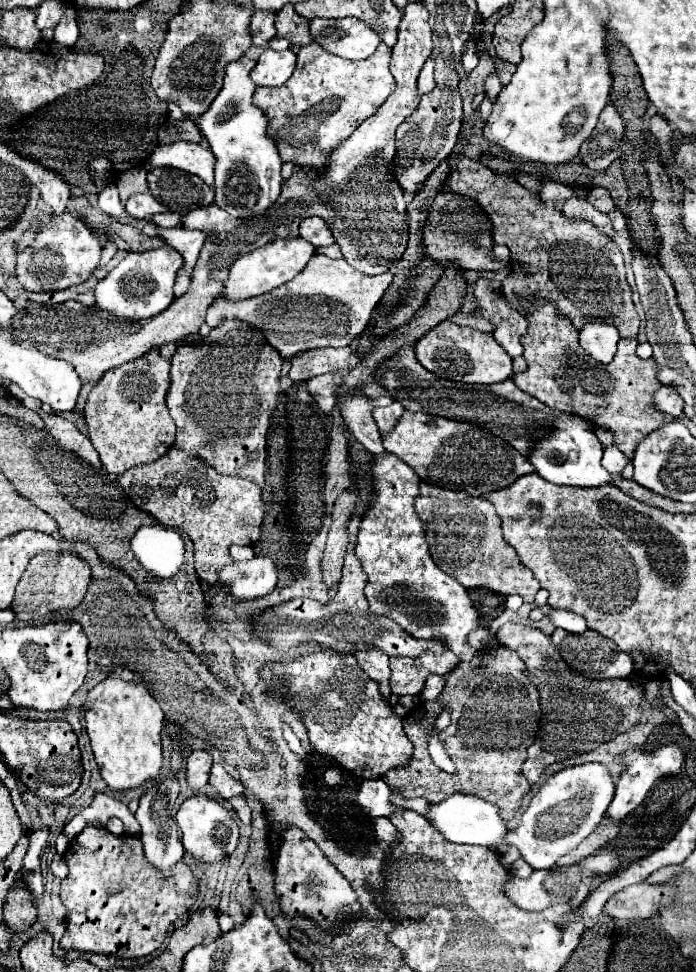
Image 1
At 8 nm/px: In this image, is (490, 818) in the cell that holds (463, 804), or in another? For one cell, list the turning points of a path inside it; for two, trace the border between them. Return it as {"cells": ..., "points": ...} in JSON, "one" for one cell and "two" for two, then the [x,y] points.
{"cells":"one","points":[[474,821]]}

